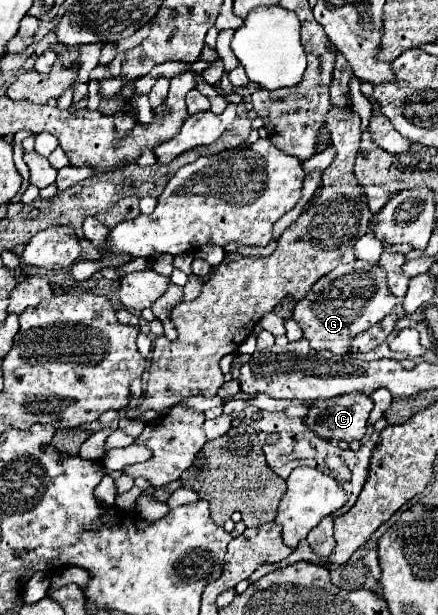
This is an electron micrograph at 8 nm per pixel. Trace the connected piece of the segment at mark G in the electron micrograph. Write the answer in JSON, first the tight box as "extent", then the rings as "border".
{"extent":[294,260,398,356],"border":[[[356,260],[350,264],[340,264],[330,274],[322,276],[312,286],[308,296],[296,304],[294,320],[302,326],[304,338],[310,342],[312,350],[330,350],[344,356],[352,338],[388,316],[396,304],[398,300],[392,296],[392,292],[388,292],[388,282],[380,262],[372,264]]]}

